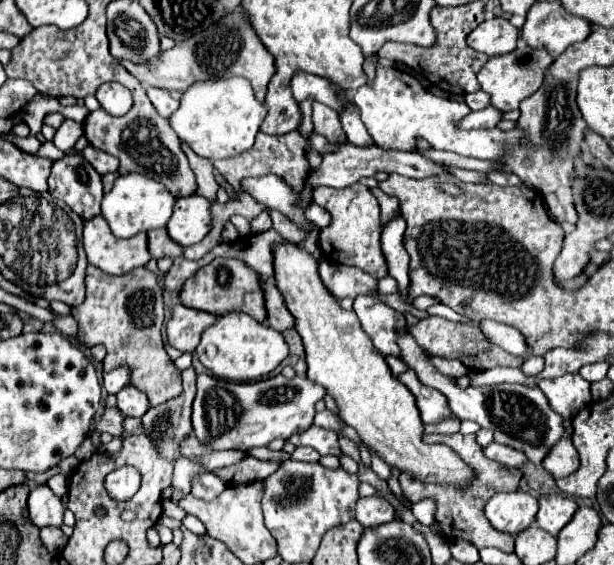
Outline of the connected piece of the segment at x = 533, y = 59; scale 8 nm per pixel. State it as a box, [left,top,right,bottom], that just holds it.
[478,44,554,112]

